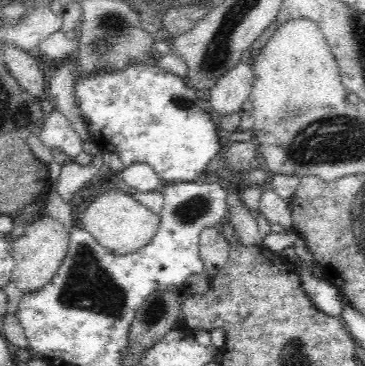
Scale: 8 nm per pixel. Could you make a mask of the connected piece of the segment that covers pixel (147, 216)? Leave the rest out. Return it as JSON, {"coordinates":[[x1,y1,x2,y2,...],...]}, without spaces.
{"coordinates":[[112,189,98,193,79,215,78,221,81,223,80,227,88,231,102,247,114,254,128,255,150,243,157,232,160,220,160,215,154,214,127,193,119,189]]}

